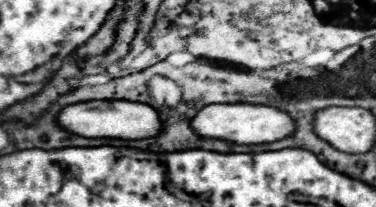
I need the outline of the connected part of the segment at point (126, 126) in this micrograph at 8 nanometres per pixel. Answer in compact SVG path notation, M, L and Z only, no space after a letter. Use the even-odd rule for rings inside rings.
M92 100L92 102L82 102L82 104L74 104L64 108L58 114L58 124L74 134L80 134L84 138L120 138L120 140L142 140L142 138L156 138L162 132L162 120L158 116L158 112L148 106L148 104L132 104L128 100Z

